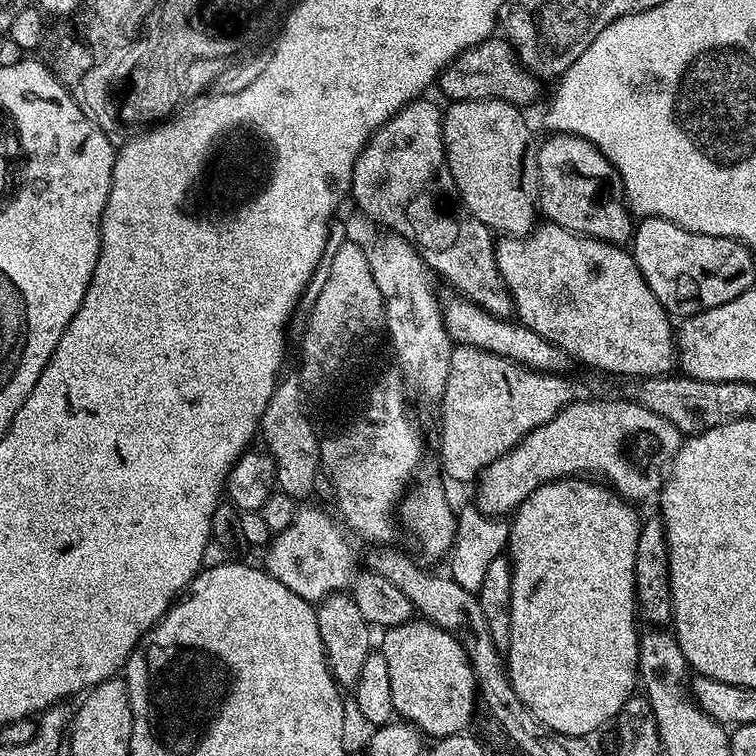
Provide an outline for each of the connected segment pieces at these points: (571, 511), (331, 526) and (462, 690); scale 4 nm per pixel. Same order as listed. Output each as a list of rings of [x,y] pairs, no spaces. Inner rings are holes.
[[[565,478],[550,484],[538,486],[534,494],[525,498],[514,510],[510,520],[510,530],[506,555],[512,562],[512,585],[510,586],[510,646],[506,653],[508,677],[514,686],[514,694],[534,714],[540,724],[550,730],[571,736],[591,737],[591,732],[599,730],[603,724],[611,725],[619,717],[626,702],[637,691],[640,675],[640,637],[636,620],[636,575],[634,574],[634,554],[638,554],[638,534],[642,516],[635,512],[633,505],[604,482],[593,482],[588,478]]]
[[[301,507],[294,522],[269,539],[266,551],[262,561],[264,571],[278,578],[286,590],[294,590],[298,598],[309,602],[324,600],[331,592],[345,591],[354,579],[352,548],[343,530],[320,508]]]
[[[413,618],[383,633],[382,651],[390,670],[390,695],[394,698],[394,713],[401,721],[413,724],[428,738],[453,736],[468,732],[468,723],[478,708],[476,675],[468,661],[464,647],[456,638],[427,618]]]

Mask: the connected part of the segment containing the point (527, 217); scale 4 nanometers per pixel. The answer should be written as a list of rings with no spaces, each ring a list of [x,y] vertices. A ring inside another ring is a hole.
[[[457,100],[447,107],[442,112],[444,153],[463,211],[501,237],[528,235],[538,220],[540,175],[523,111],[506,100]]]

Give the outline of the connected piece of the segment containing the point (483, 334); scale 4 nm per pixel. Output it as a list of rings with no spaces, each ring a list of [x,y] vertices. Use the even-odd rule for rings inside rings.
[[[453,295],[453,300],[444,300],[442,311],[444,313],[444,325],[448,331],[453,345],[465,344],[471,348],[481,348],[490,354],[498,354],[515,364],[521,364],[527,368],[533,368],[535,372],[551,372],[564,374],[569,371],[570,357],[567,352],[554,346],[542,334],[534,334],[525,324],[512,318],[492,316],[485,308],[475,304],[473,300],[466,300],[463,296]]]

